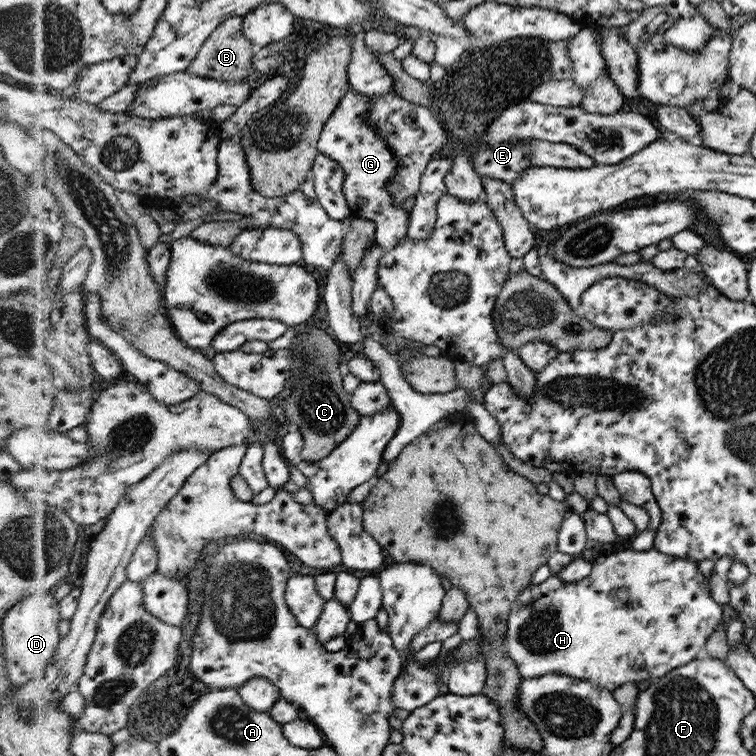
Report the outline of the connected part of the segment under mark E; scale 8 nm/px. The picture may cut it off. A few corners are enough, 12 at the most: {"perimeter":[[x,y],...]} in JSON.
{"perimeter":[[527,101],[506,109],[470,154],[479,176],[512,186],[531,140],[566,143],[598,165],[662,133],[625,108],[610,115]]}

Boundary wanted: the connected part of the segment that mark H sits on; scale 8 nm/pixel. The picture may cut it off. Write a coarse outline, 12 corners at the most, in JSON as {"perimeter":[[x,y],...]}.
{"perimeter":[[620,549],[510,609],[521,677],[613,691],[703,655],[697,561]]}

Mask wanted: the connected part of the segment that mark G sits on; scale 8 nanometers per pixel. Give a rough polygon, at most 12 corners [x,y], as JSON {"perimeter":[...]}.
{"perimeter":[[350,87],[321,130],[318,150],[345,169],[352,214],[375,243],[408,236],[412,203],[393,202],[393,151]]}

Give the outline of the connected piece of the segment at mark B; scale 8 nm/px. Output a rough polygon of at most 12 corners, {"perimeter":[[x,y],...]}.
{"perimeter":[[245,17],[227,19],[187,70],[216,80],[263,78]]}

